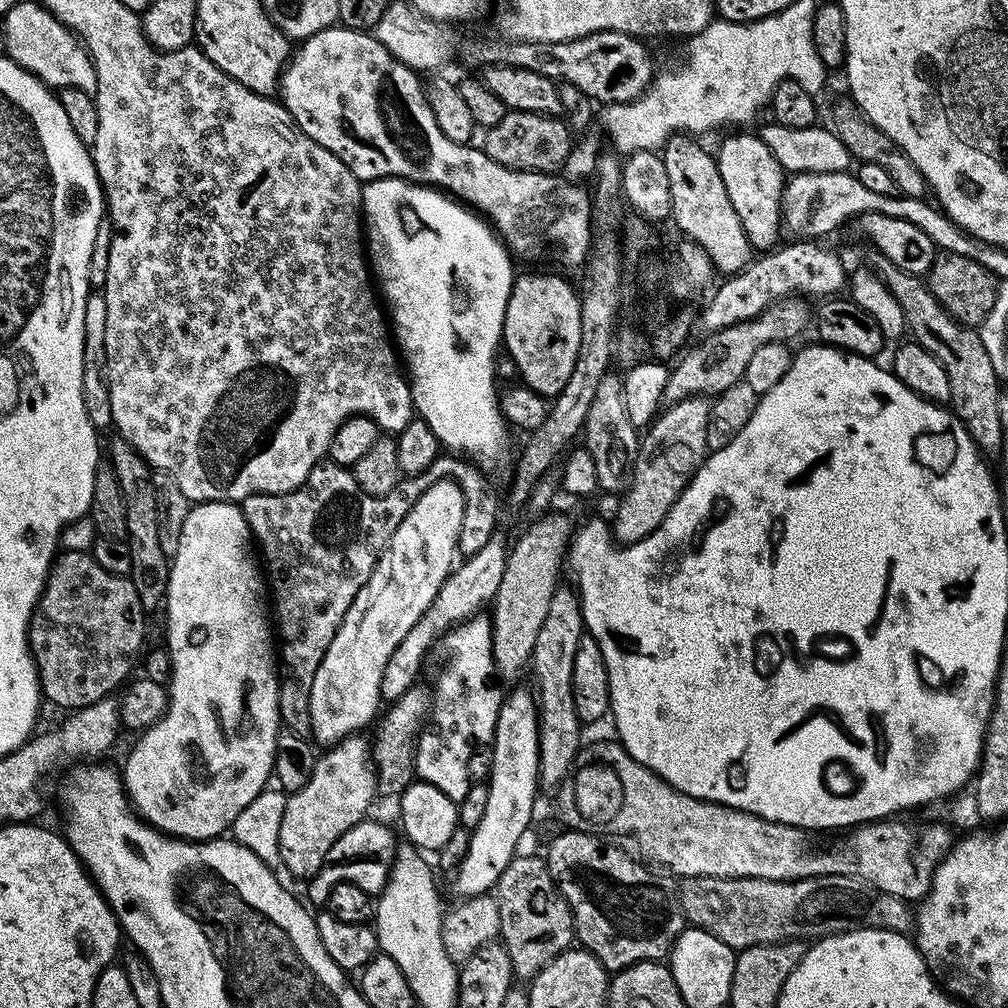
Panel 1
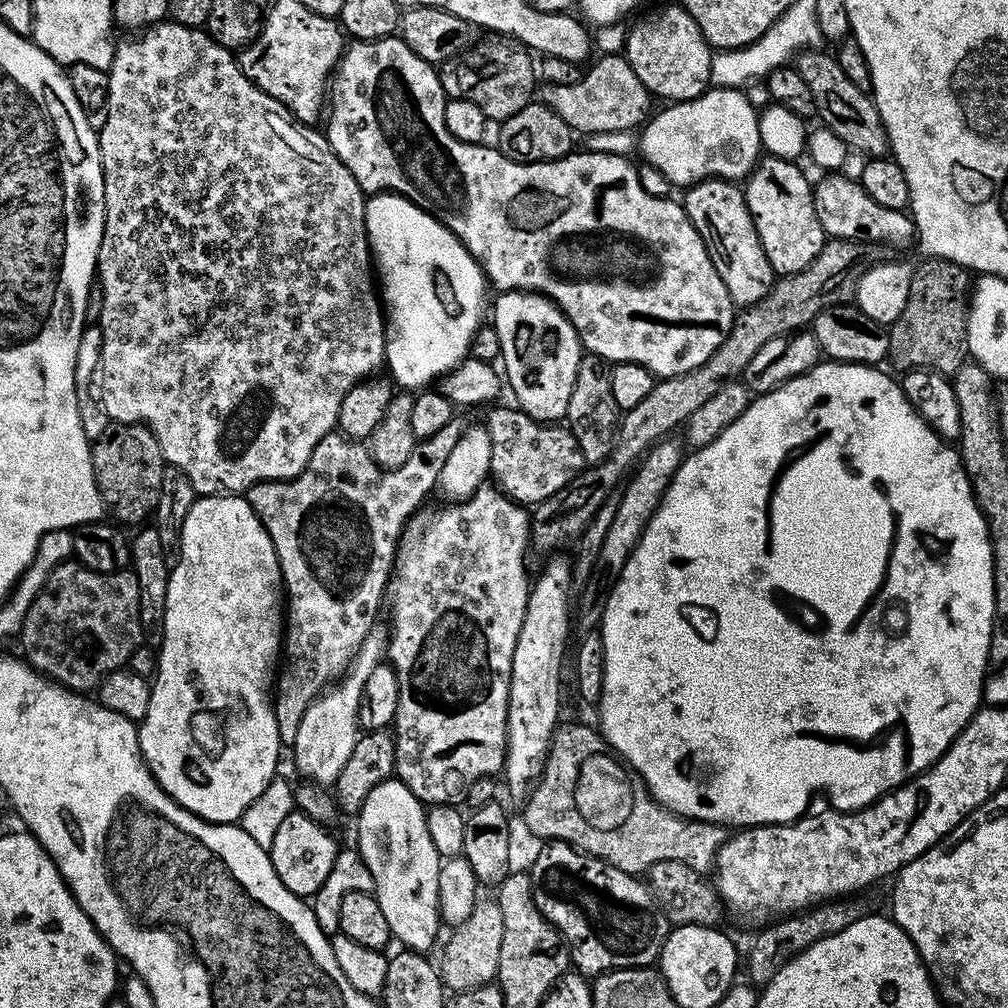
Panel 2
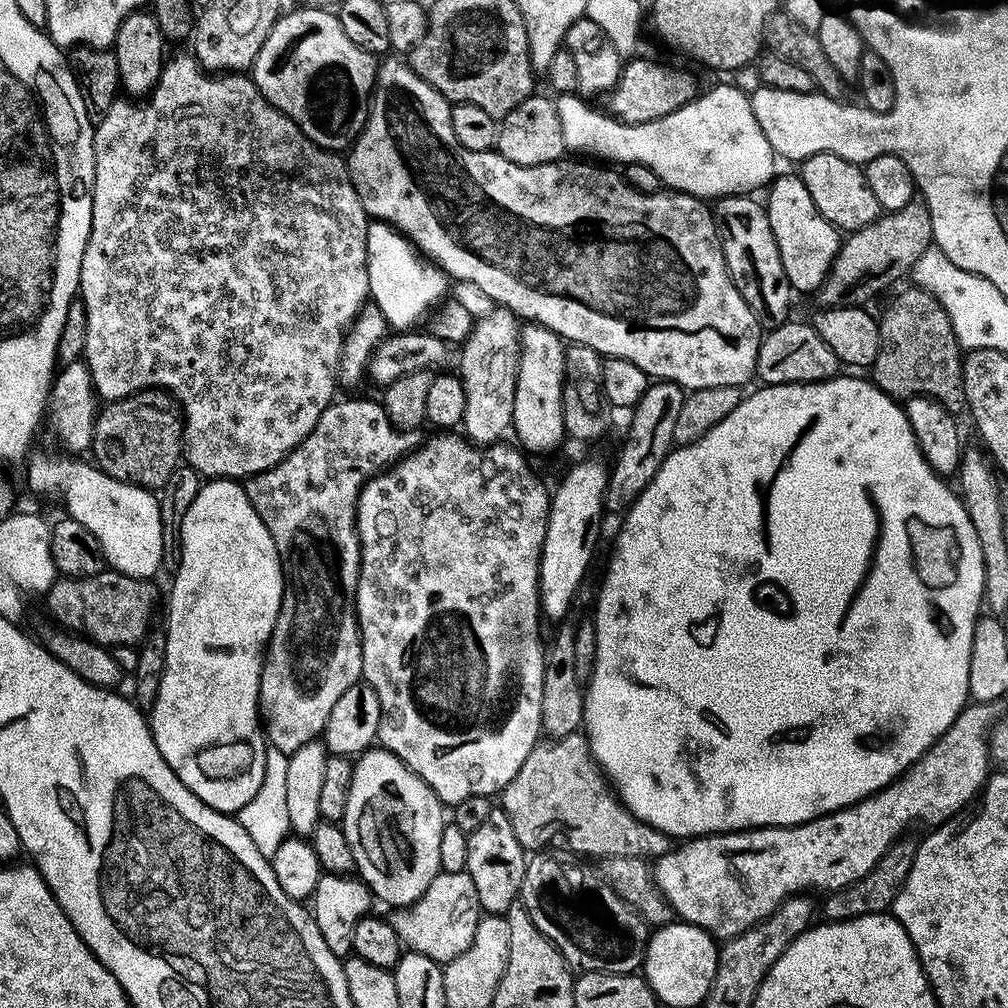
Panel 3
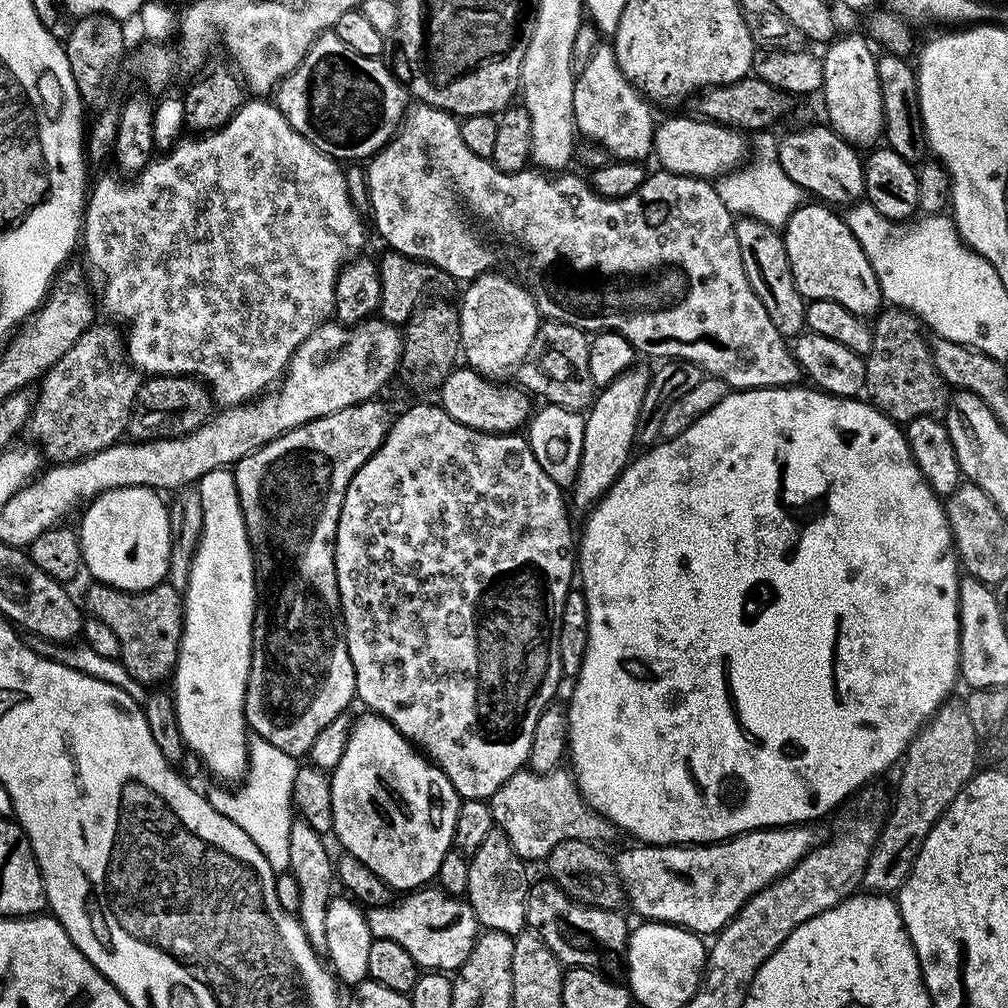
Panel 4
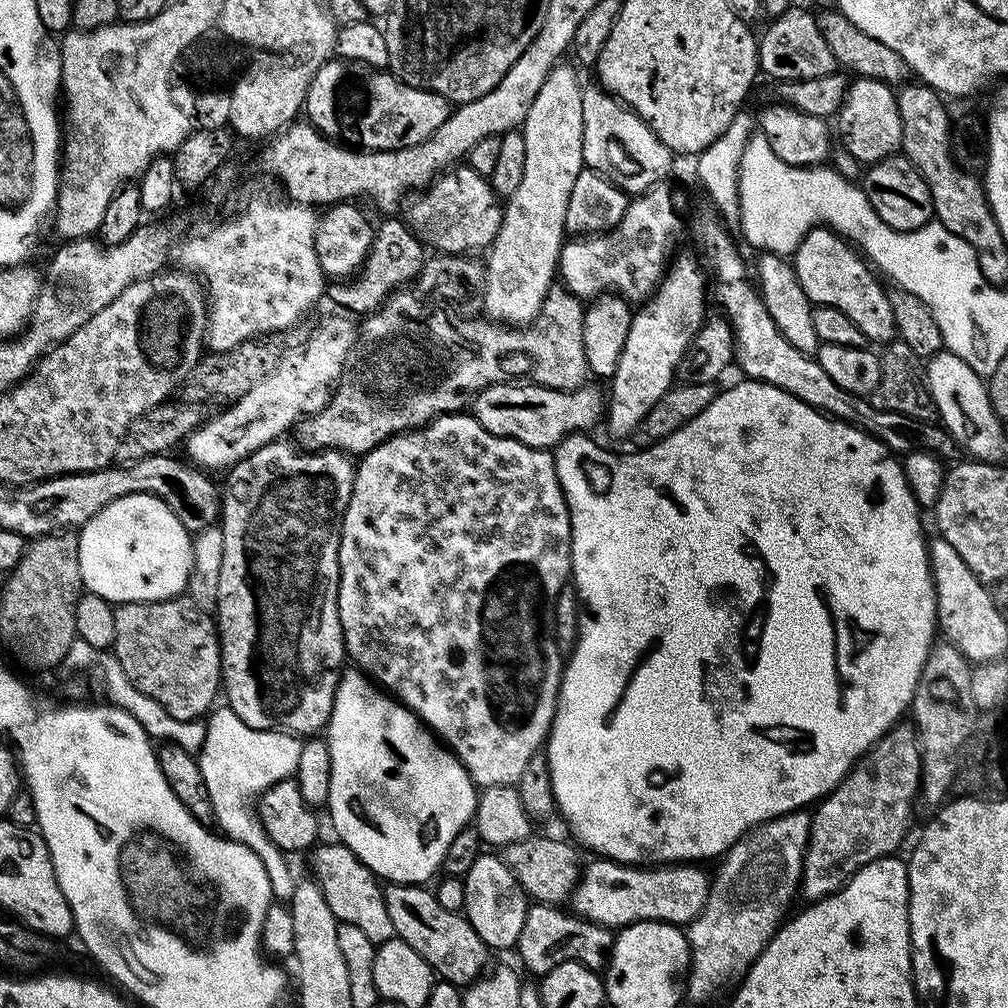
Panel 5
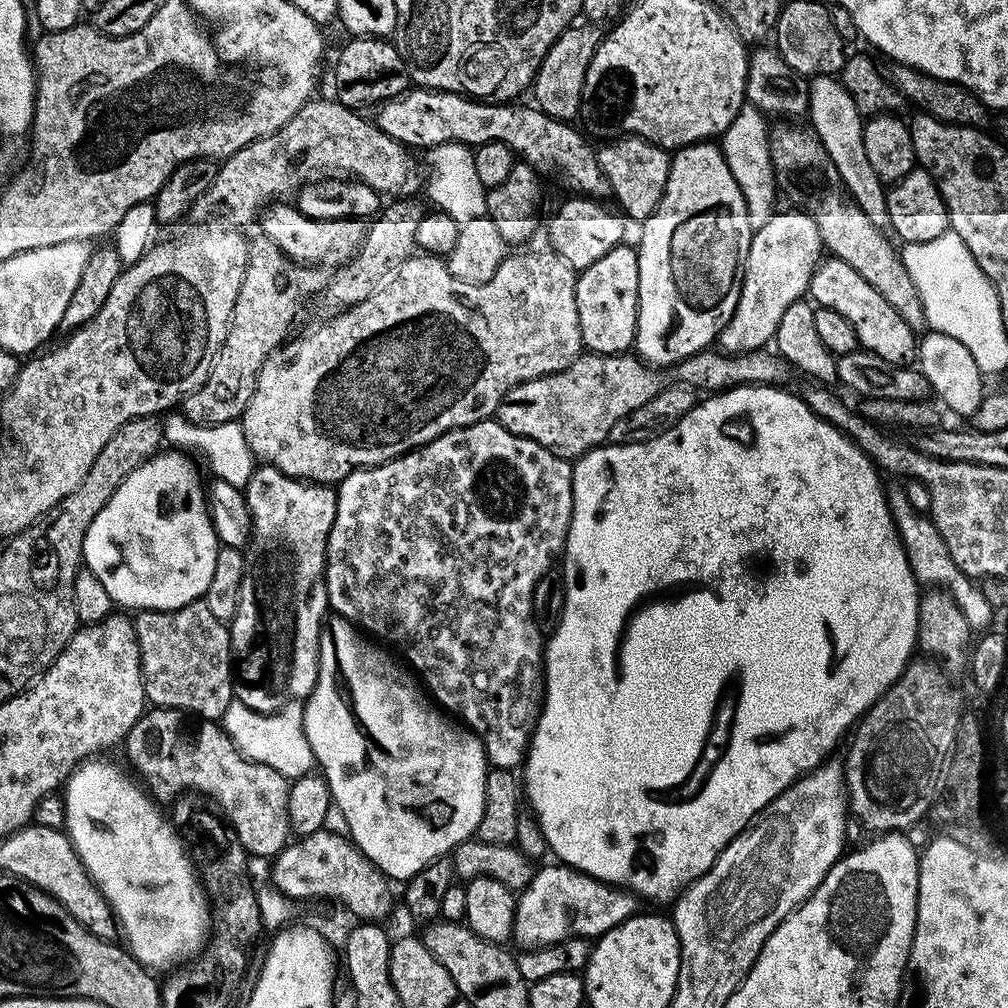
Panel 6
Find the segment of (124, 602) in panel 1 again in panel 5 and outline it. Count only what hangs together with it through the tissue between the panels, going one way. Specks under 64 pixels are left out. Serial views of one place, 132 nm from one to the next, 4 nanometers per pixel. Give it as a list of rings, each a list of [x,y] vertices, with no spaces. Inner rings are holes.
[[[184,599],[139,600],[138,602],[119,605],[114,614],[114,638],[116,639],[114,655],[118,662],[121,663],[122,669],[126,672],[126,676],[133,683],[133,686],[137,687],[142,694],[146,694],[147,697],[158,702],[162,709],[166,710],[167,714],[178,720],[199,720],[209,715],[210,709],[217,703],[217,701],[215,702],[216,695],[219,697],[222,692],[222,636],[218,631],[218,624],[215,619],[212,621],[198,605],[191,604],[190,601]]]

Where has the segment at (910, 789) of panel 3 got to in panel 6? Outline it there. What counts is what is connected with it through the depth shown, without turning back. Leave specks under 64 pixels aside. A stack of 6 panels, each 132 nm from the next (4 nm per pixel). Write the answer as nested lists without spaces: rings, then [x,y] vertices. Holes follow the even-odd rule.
[[[551,863],[545,868],[537,867],[532,873],[532,880],[528,883],[527,888],[516,896],[512,940],[515,943],[520,943],[521,949],[545,948],[554,942],[562,942],[566,938],[574,938],[575,936],[599,938],[617,928],[622,921],[637,915],[638,898],[628,889],[615,888],[612,884],[595,880],[593,876],[587,876],[585,872],[579,872],[576,868],[569,868],[566,864]]]

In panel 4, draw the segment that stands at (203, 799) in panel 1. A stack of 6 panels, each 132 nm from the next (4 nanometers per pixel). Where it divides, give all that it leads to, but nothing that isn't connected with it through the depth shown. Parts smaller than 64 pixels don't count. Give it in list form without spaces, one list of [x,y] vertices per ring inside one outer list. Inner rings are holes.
[[[225,466],[210,470],[198,481],[198,487],[204,511],[203,534],[197,544],[188,587],[182,592],[185,631],[174,673],[178,730],[184,739],[185,749],[196,753],[197,758],[220,779],[217,781],[239,781],[248,771],[250,729],[244,719],[244,699],[252,665],[252,627],[258,603],[256,560],[252,557],[252,544],[248,540],[233,469]]]

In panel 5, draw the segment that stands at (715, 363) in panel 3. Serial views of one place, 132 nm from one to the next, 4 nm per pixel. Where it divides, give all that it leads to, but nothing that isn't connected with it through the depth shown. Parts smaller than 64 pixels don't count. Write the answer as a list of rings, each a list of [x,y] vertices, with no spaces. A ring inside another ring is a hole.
[[[456,166],[445,171],[412,199],[407,201],[406,223],[418,239],[437,253],[476,254],[479,248],[487,249],[491,245],[500,229],[502,208],[498,197],[491,183],[473,168]],[[658,183],[639,193],[629,203],[622,222],[609,232],[569,239],[560,250],[558,265],[563,287],[584,302],[605,294],[619,294],[629,302],[647,301],[656,285],[664,279],[673,255],[672,247],[684,232],[684,220],[680,215],[688,200],[682,189],[668,183]],[[719,219],[716,220],[702,221],[696,228],[696,240],[704,251],[703,259],[706,264],[708,259],[707,267],[710,269],[711,279],[712,276],[716,279],[714,300],[724,307],[723,315],[732,325],[735,363],[740,363],[743,375],[747,379],[759,380],[761,384],[786,390],[811,408],[816,408],[837,420],[845,420],[863,432],[869,432],[894,454],[907,453],[911,446],[916,450],[934,452],[941,458],[957,455],[956,440],[944,429],[943,424],[932,420],[919,420],[913,416],[898,414],[894,410],[878,410],[868,396],[842,390],[842,386],[838,386],[838,382],[834,382],[834,378],[830,378],[830,374],[826,374],[826,370],[822,370],[822,366],[809,353],[794,350],[794,346],[790,346],[790,342],[782,338],[774,318],[770,318],[764,300],[754,287],[753,281],[744,277],[744,260],[740,257],[735,242],[728,237],[729,229]]]

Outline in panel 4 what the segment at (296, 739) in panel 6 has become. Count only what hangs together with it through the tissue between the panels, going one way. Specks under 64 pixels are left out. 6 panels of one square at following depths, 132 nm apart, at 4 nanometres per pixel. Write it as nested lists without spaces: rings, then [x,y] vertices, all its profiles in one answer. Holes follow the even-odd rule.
[[[253,735],[248,742],[248,771],[242,783],[236,786],[241,788],[227,792],[224,789],[227,787],[216,786],[220,788],[207,793],[214,810],[250,834],[250,842],[262,850],[266,862],[270,862],[273,872],[277,874],[288,871],[290,862],[290,830],[294,819],[292,791],[296,785],[297,767],[297,757],[278,750],[278,746],[270,746],[270,742],[261,736]]]

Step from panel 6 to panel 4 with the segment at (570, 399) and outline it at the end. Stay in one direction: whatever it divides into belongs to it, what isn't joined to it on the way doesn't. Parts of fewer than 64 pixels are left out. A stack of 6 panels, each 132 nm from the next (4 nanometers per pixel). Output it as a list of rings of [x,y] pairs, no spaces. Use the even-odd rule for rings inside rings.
[[[457,366],[438,388],[438,403],[441,408],[454,418],[454,422],[462,422],[462,426],[470,426],[479,432],[498,432],[512,434],[527,425],[534,404],[527,391],[519,387],[499,388],[499,383],[484,379],[475,370],[467,366]]]

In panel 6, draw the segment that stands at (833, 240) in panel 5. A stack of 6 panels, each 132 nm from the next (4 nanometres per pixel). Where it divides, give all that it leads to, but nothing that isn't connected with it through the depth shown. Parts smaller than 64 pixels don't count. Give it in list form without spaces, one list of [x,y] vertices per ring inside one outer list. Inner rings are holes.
[[[835,258],[821,259],[812,273],[808,292],[819,307],[838,310],[842,318],[850,318],[850,326],[854,326],[863,351],[878,354],[891,364],[904,364],[911,361],[908,360],[911,356],[913,359],[917,355],[917,333],[912,332],[902,315],[898,314],[898,311],[874,290],[874,286],[870,286],[869,282],[846,262]]]

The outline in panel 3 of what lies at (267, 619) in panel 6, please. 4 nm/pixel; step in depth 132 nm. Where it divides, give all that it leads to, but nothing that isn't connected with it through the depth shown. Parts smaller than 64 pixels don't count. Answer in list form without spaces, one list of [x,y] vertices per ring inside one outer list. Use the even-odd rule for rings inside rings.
[[[340,400],[329,404],[326,410],[322,410],[322,418],[310,430],[308,437],[299,444],[282,462],[278,462],[272,468],[259,472],[257,476],[249,476],[246,480],[248,497],[258,510],[262,522],[266,522],[266,530],[270,530],[270,538],[274,538],[274,546],[280,555],[280,564],[284,568],[284,597],[280,613],[276,619],[276,625],[272,631],[272,637],[266,645],[264,657],[264,669],[260,679],[260,715],[262,727],[267,743],[273,748],[282,750],[289,754],[302,750],[302,746],[309,744],[311,740],[317,739],[323,733],[326,726],[326,718],[330,718],[330,710],[350,686],[358,683],[362,676],[362,646],[360,645],[360,627],[356,617],[356,591],[358,590],[358,578],[360,577],[360,539],[356,529],[356,503],[360,497],[360,489],[366,481],[372,479],[381,470],[387,470],[398,460],[404,459],[417,447],[418,440],[415,440],[413,433],[408,430],[401,430],[390,422],[383,403],[372,400]]]

